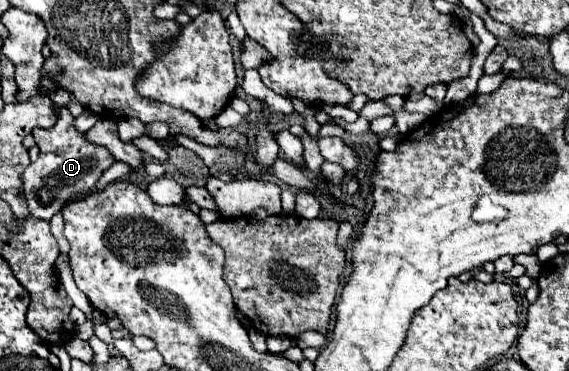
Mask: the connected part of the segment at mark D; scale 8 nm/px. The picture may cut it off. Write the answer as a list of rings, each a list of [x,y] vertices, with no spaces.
[[[62,108],[62,112],[58,112],[58,122],[52,128],[36,128],[32,132],[40,148],[40,158],[24,170],[22,184],[30,214],[46,222],[50,222],[50,218],[62,210],[62,206],[68,202],[68,196],[92,188],[102,172],[114,164],[114,156],[110,156],[106,148],[86,142],[82,134],[72,126],[72,120],[74,118],[68,108]]]

